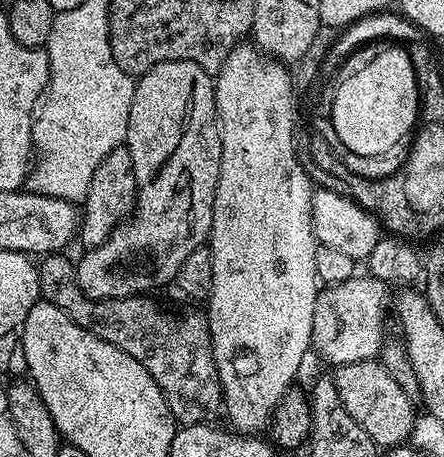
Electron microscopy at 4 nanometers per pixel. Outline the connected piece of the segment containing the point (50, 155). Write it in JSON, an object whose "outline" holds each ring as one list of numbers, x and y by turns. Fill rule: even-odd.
{"outline":[[58,21,52,27,46,50,48,89,39,104,38,114,32,120,34,162,31,164,26,183,37,195,58,197,80,205,88,195,94,169,98,169,104,158,128,138,130,105,134,101,136,79,126,74,122,65,118,65,118,61,114,61,108,24,104,21,100,23]]}

